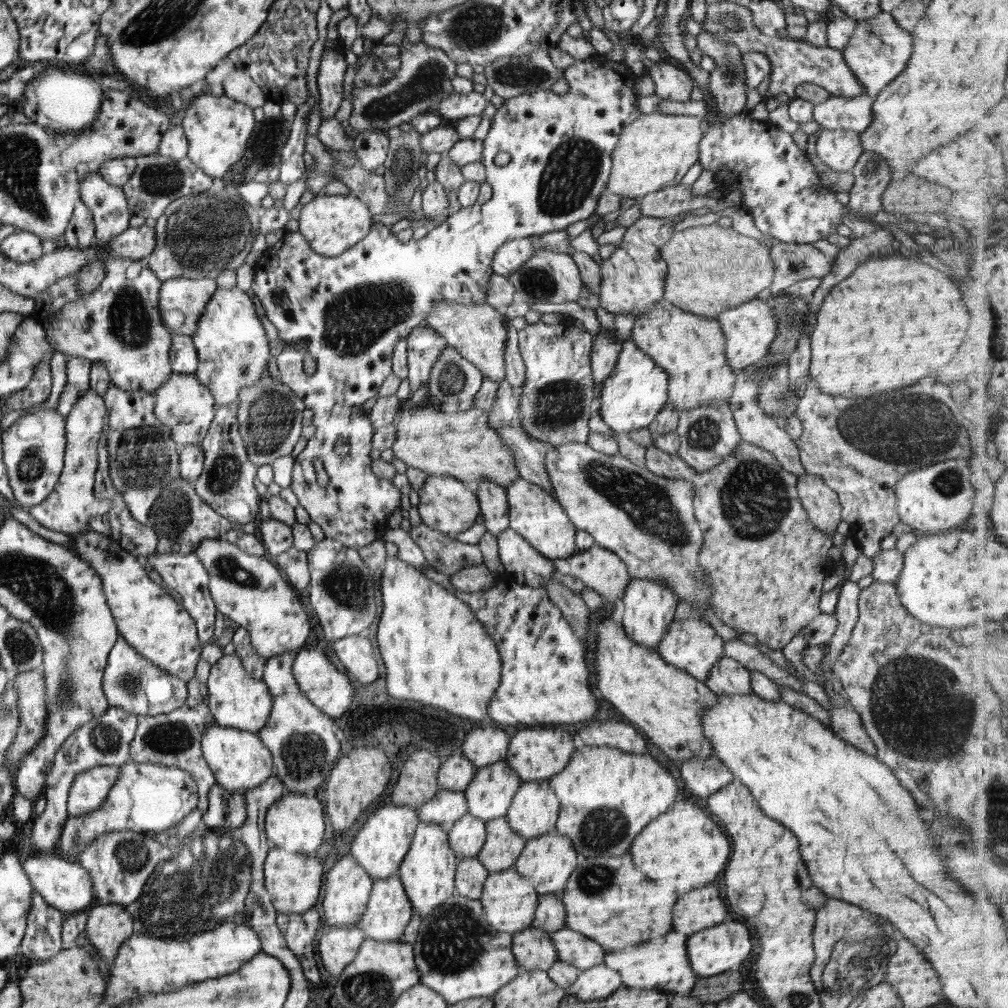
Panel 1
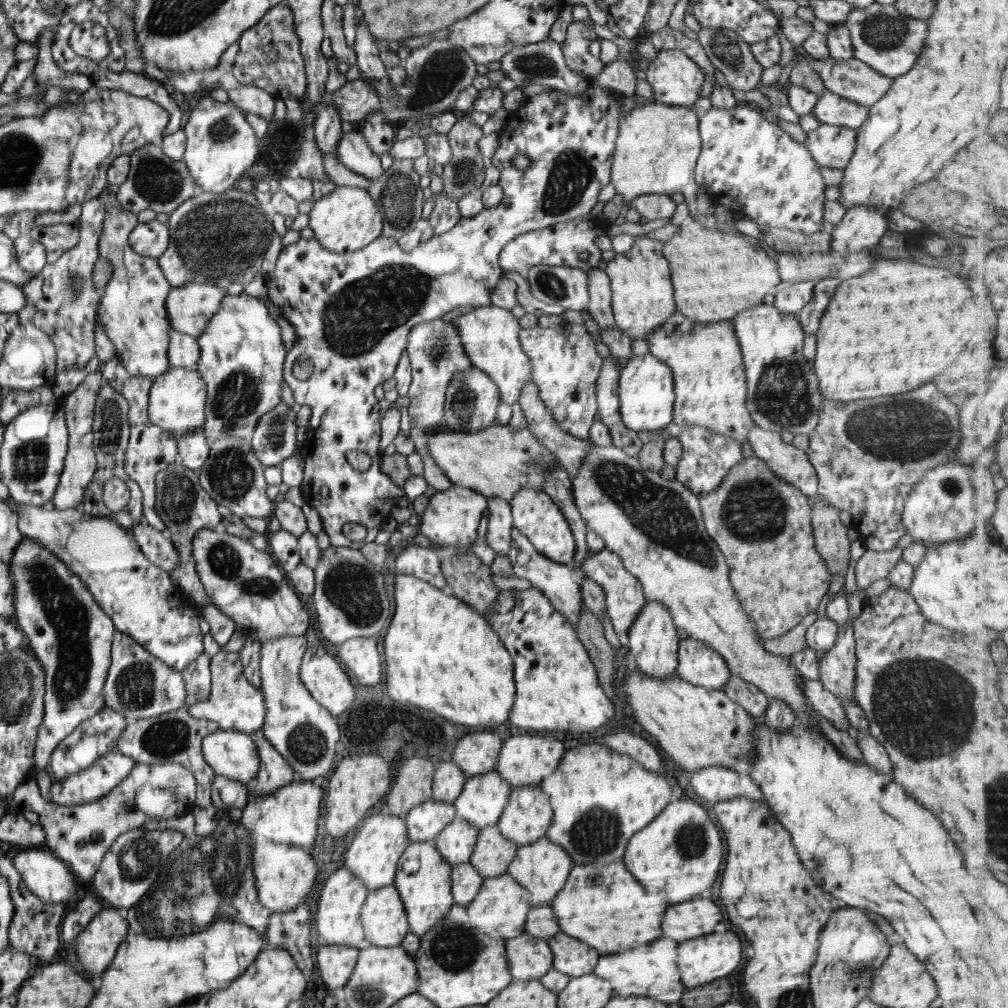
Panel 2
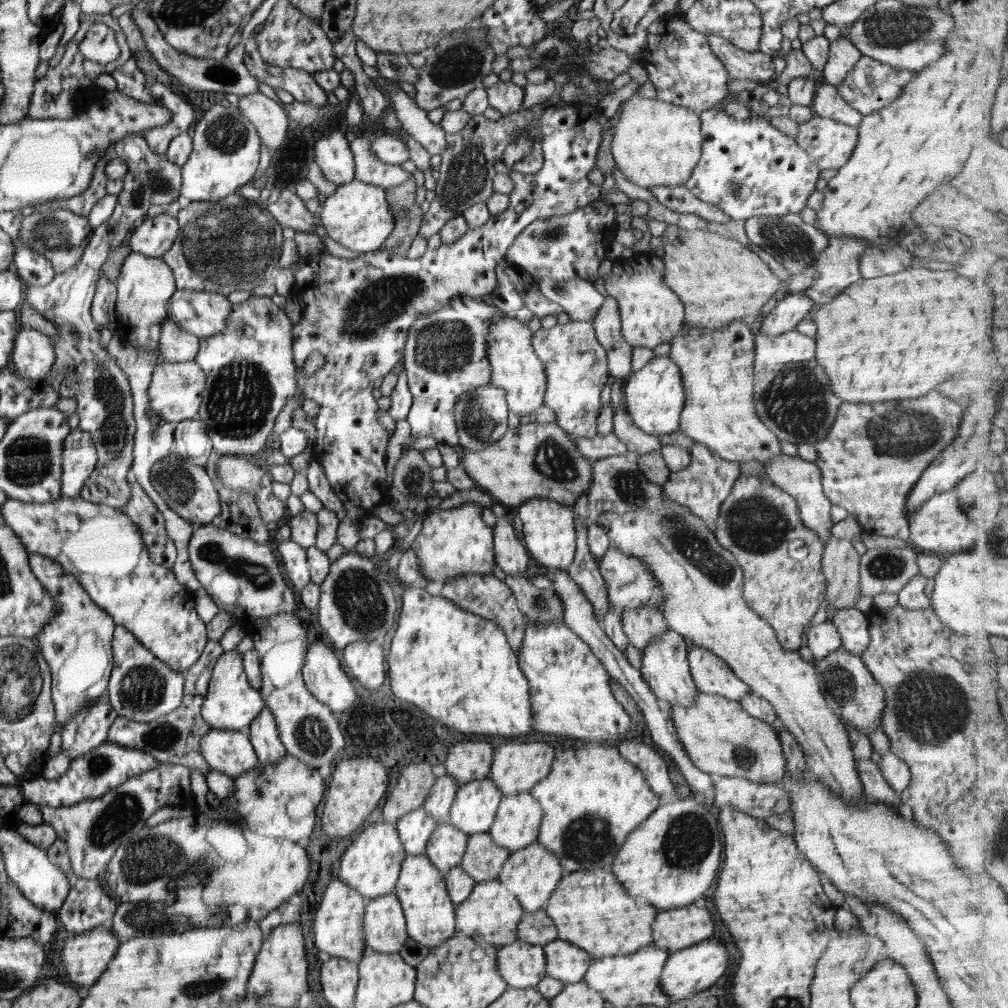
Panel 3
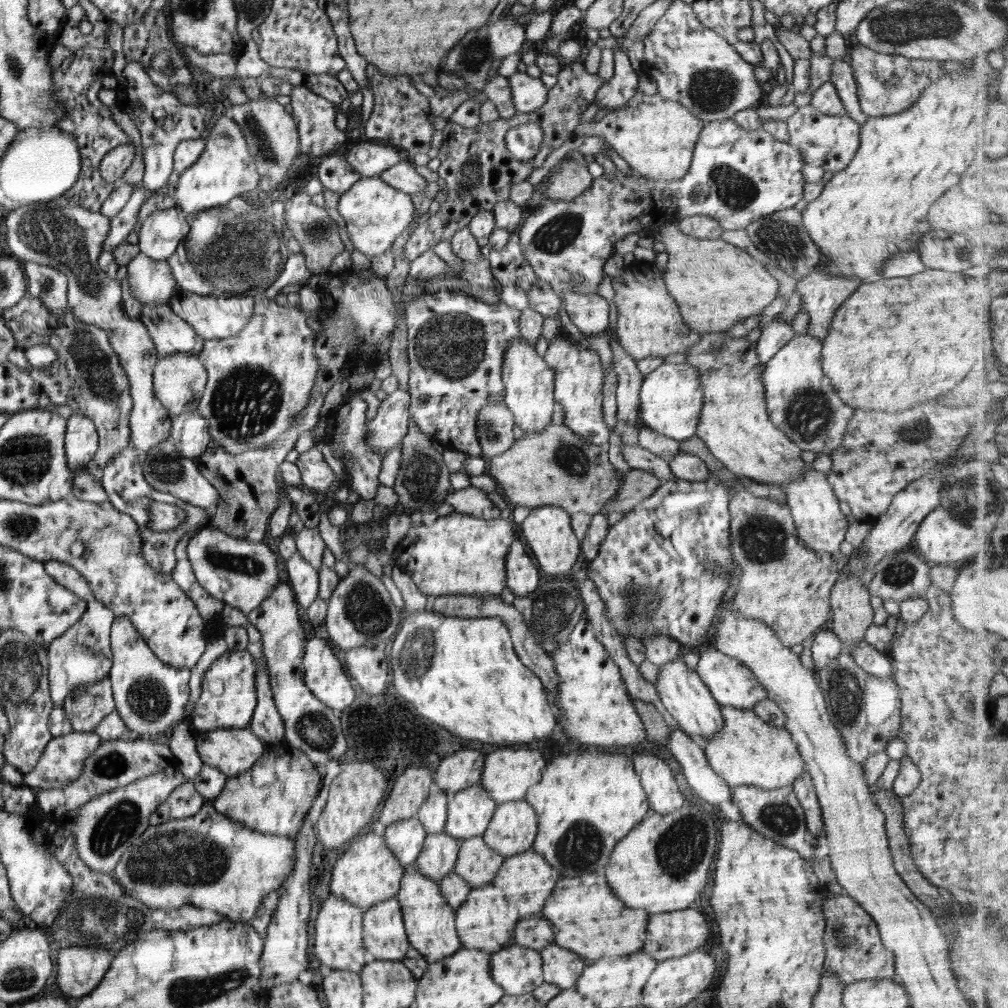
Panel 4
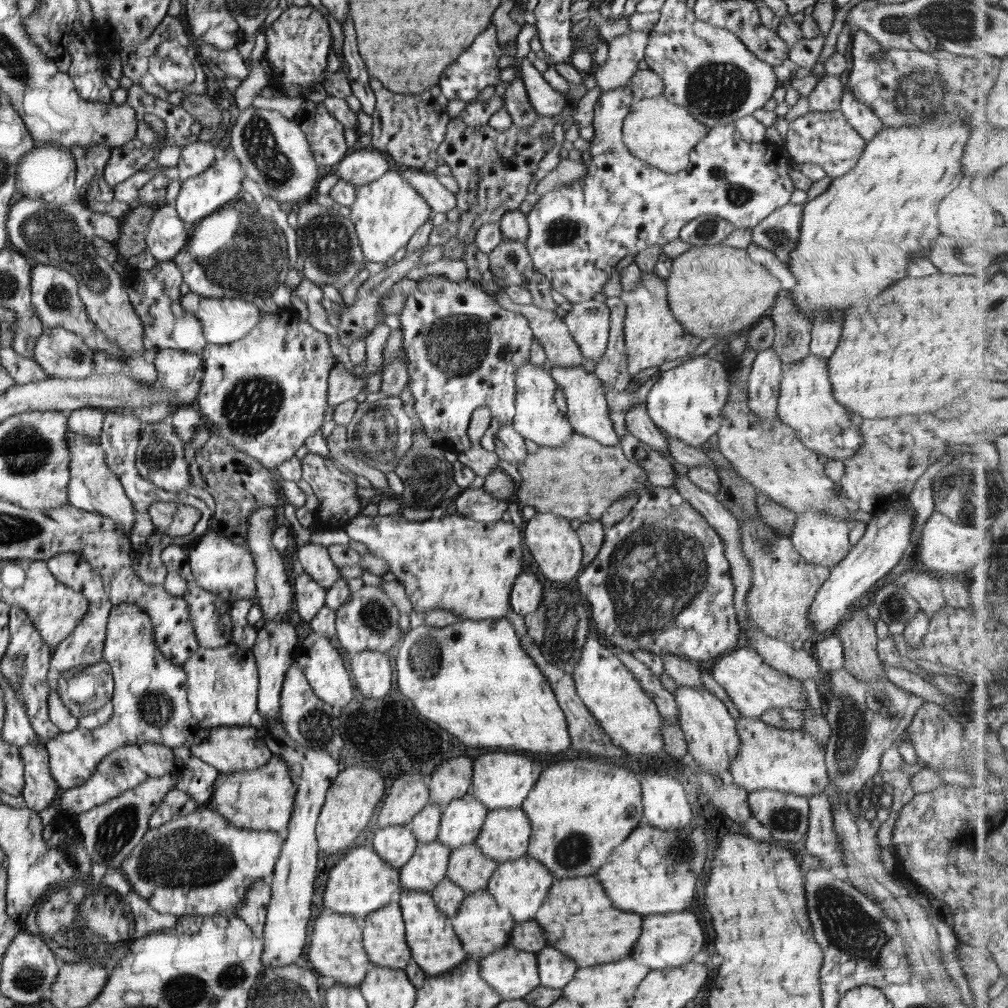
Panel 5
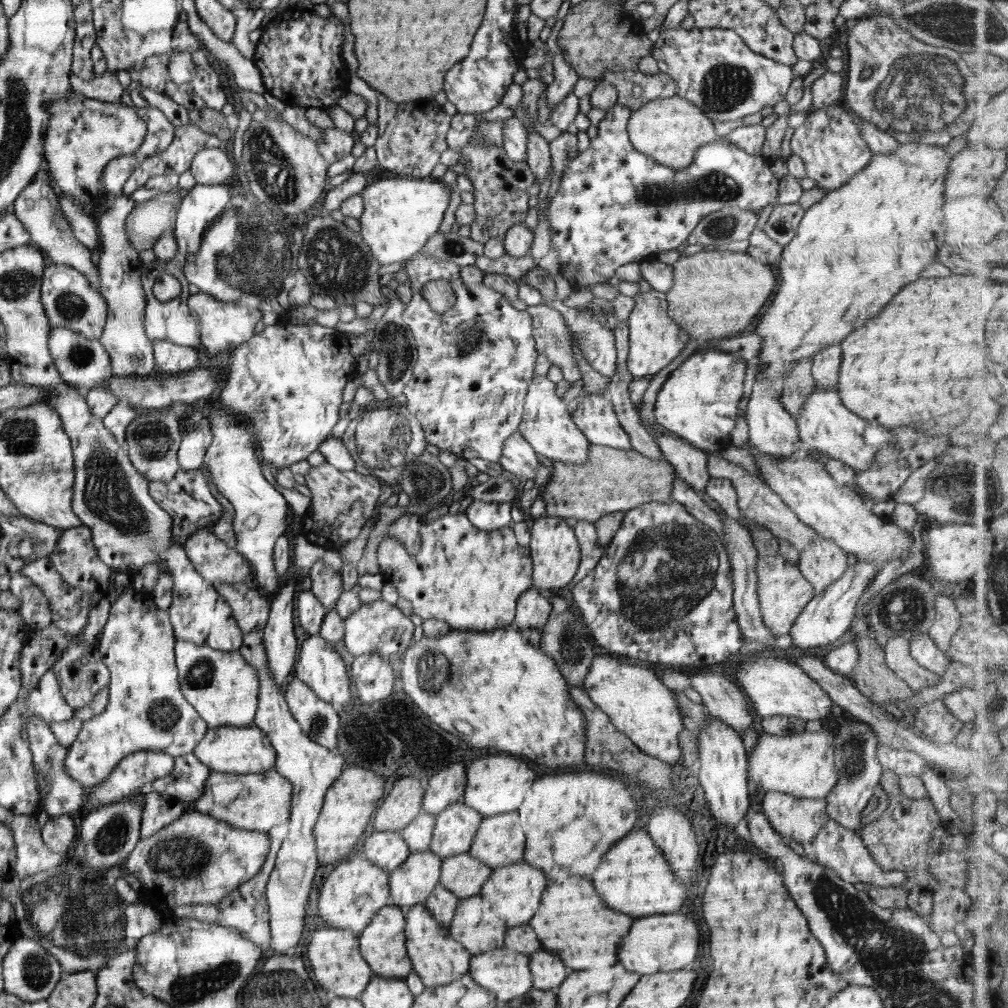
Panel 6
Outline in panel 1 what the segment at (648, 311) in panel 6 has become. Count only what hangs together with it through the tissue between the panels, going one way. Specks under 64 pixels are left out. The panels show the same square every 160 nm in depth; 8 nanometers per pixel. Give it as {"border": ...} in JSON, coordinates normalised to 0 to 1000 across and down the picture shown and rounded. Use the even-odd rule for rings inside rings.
{"border":[[[636,214],[622,225],[616,243],[604,256],[595,260],[594,304],[609,313],[627,312],[631,315],[635,311],[645,308],[650,300],[659,297],[662,262],[656,255],[656,246],[668,235],[669,224],[675,218],[670,215],[663,217]]]}

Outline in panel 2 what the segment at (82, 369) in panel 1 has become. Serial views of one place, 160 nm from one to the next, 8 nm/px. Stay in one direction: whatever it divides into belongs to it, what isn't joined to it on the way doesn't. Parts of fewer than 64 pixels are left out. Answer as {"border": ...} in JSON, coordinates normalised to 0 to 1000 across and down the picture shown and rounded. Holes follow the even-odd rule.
{"border":[[[98,196],[80,201],[75,218],[79,224],[79,239],[66,248],[56,260],[46,262],[36,274],[22,284],[27,294],[27,303],[17,311],[20,322],[34,322],[52,336],[57,351],[57,367],[83,365],[94,352],[95,310],[100,297],[90,274],[98,257],[97,239],[102,227],[104,202]],[[70,280],[76,280],[76,293],[70,289]]]}

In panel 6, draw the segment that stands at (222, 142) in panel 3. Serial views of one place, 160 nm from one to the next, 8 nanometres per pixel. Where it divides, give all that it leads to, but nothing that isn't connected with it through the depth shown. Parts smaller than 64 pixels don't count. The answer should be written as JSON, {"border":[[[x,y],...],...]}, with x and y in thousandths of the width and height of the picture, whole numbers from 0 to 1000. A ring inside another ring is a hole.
{"border":[[[194,183],[192,187],[188,187],[183,191],[181,199],[176,208],[174,218],[174,235],[178,244],[176,254],[182,259],[186,254],[197,251],[198,239],[201,230],[210,222],[210,219],[224,207],[228,201],[227,184],[218,183],[218,185],[200,185]]]}

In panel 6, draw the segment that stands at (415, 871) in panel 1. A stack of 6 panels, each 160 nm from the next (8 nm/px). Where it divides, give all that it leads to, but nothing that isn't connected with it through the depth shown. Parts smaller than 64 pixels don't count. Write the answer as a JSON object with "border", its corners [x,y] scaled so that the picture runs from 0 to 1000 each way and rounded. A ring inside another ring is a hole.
{"border":[[[415,896],[402,903],[402,936],[410,962],[422,979],[440,978],[465,964],[469,947],[456,935],[450,933],[445,920],[437,917],[421,897]]]}

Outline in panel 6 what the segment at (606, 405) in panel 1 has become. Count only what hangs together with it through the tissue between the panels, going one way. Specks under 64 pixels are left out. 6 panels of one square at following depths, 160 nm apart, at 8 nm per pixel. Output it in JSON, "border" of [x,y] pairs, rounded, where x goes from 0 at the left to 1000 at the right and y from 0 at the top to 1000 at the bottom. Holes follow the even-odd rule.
{"border":[[[693,347],[685,352],[657,380],[649,400],[650,418],[659,428],[691,445],[713,449],[724,440],[723,431],[731,416],[737,377],[742,368],[734,350]]]}

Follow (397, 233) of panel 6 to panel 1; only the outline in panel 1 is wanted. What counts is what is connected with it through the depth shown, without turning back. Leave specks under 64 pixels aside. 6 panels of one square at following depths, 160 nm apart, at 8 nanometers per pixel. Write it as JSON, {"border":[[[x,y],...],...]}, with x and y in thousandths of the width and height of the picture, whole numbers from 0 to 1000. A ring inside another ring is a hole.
{"border":[[[320,192],[301,204],[296,218],[296,228],[313,252],[331,255],[358,239],[367,230],[372,218],[364,204],[350,193],[323,194]]]}

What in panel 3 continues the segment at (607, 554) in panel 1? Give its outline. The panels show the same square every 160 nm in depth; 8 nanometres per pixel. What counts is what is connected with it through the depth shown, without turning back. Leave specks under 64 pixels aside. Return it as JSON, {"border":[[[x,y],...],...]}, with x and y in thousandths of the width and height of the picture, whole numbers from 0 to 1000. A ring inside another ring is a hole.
{"border":[[[647,602],[623,604],[617,608],[616,617],[624,639],[637,647],[649,632],[665,624],[656,606]]]}

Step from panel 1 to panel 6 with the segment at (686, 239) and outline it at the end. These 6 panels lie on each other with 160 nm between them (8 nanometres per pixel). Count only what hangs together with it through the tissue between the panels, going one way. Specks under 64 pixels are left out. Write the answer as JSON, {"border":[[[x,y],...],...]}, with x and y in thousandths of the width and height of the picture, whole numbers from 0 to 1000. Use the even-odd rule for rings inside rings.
{"border":[[[693,249],[668,262],[668,283],[662,290],[662,311],[683,333],[693,339],[726,335],[742,325],[766,294],[770,274],[763,263],[740,250]]]}

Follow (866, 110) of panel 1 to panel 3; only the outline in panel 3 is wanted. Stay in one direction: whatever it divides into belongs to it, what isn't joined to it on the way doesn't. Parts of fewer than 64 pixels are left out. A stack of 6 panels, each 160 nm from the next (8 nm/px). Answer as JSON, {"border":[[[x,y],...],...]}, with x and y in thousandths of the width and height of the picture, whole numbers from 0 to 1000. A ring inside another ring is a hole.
{"border":[[[821,83],[812,84],[804,106],[809,115],[823,117],[840,125],[851,127],[856,119],[856,114],[839,101],[830,87]]]}

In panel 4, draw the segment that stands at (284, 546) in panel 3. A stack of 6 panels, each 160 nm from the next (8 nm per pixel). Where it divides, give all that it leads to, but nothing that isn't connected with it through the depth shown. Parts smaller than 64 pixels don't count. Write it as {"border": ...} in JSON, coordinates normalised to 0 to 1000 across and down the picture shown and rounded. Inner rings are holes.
{"border":[[[292,548],[284,558],[286,579],[292,587],[295,599],[308,603],[308,599],[316,592],[316,571],[314,565]]]}

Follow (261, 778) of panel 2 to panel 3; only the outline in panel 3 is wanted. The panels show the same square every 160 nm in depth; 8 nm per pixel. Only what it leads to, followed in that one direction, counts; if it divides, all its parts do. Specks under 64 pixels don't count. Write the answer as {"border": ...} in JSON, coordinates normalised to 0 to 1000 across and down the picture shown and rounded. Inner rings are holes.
{"border":[[[265,700],[250,715],[245,725],[259,760],[278,756],[285,749],[276,728],[272,709]]]}

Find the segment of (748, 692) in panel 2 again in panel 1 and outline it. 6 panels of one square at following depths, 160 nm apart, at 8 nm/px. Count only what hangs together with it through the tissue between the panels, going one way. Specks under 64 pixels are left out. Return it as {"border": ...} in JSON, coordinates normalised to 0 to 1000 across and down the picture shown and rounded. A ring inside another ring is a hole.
{"border":[[[716,650],[710,659],[707,659],[702,675],[698,678],[712,689],[729,689],[748,688],[744,679],[744,666],[739,661]]]}

